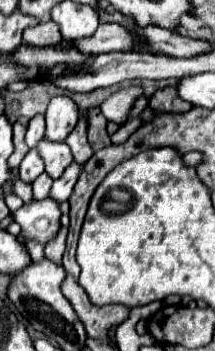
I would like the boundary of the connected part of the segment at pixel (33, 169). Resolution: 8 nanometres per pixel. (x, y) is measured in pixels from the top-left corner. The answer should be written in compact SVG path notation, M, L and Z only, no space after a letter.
M31 149L19 165L19 179L25 183L33 183L43 173L43 159L39 157L37 149Z

